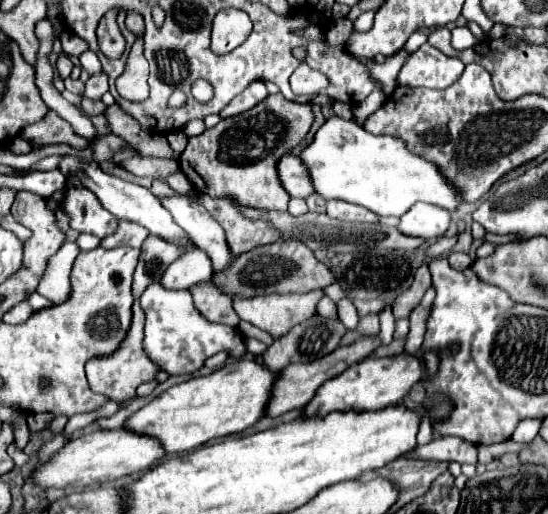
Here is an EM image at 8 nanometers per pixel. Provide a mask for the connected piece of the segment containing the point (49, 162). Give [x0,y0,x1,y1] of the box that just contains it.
[24,155,62,173]

